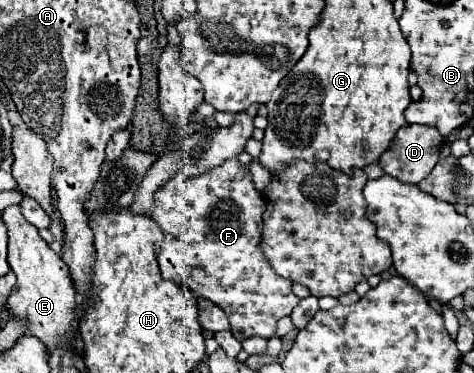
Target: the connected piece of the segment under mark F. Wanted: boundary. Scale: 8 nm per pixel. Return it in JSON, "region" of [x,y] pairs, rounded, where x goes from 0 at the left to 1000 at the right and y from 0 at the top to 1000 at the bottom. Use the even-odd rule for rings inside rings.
{"region":[[[477,426],[464,453],[443,453],[443,464],[430,464],[422,475],[392,475],[388,464],[376,464],[367,480],[350,485],[342,507],[333,507],[325,544],[329,555],[321,560],[321,587],[346,619],[346,651],[333,684],[342,743],[384,764],[409,796],[439,802],[468,823],[485,855],[489,898],[502,914],[536,898],[570,909],[582,893],[586,855],[612,845],[633,802],[616,786],[616,753],[582,737],[570,705],[553,689],[549,630],[561,539],[540,512],[527,453],[511,448],[502,426]]]}

